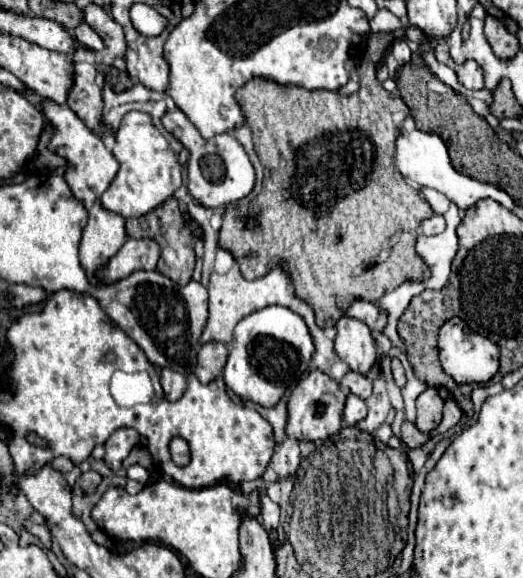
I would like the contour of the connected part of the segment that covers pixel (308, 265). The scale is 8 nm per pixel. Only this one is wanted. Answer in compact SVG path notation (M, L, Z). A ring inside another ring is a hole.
M370 34L366 42L366 70L358 70L360 90L348 98L330 90L310 92L294 86L280 86L264 78L252 78L236 90L236 100L254 134L256 154L264 164L264 188L256 202L246 208L236 208L234 214L222 216L220 248L234 256L246 280L254 280L277 265L282 266L294 282L296 296L314 306L312 310L320 328L334 326L354 300L376 302L382 294L398 288L402 282L422 282L428 278L426 264L416 254L414 246L418 226L432 216L432 208L422 194L408 186L400 172L394 170L394 146L402 122L408 116L408 106L402 98L388 94L376 80L376 68L392 42L394 34ZM250 212L258 214L260 224L246 230L244 216Z

